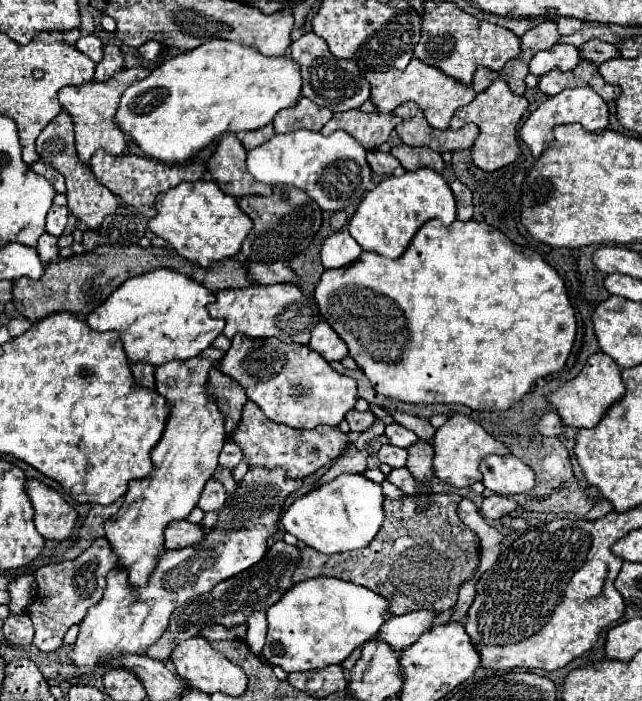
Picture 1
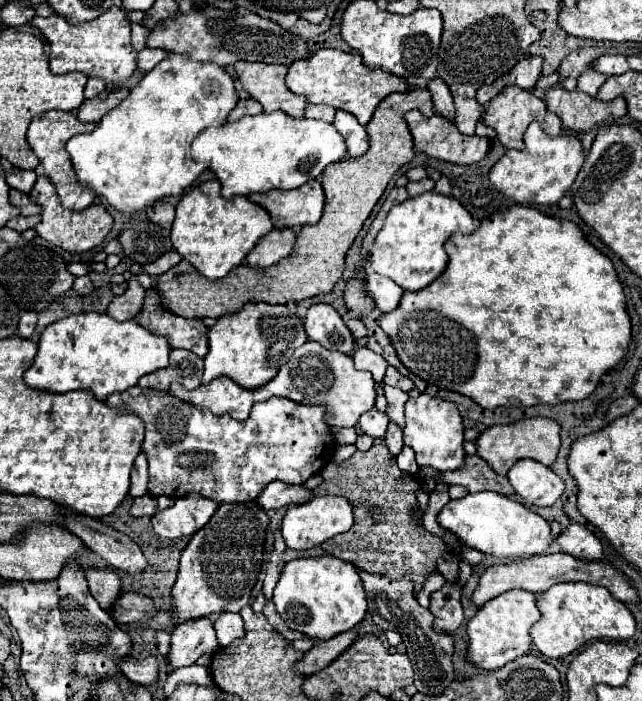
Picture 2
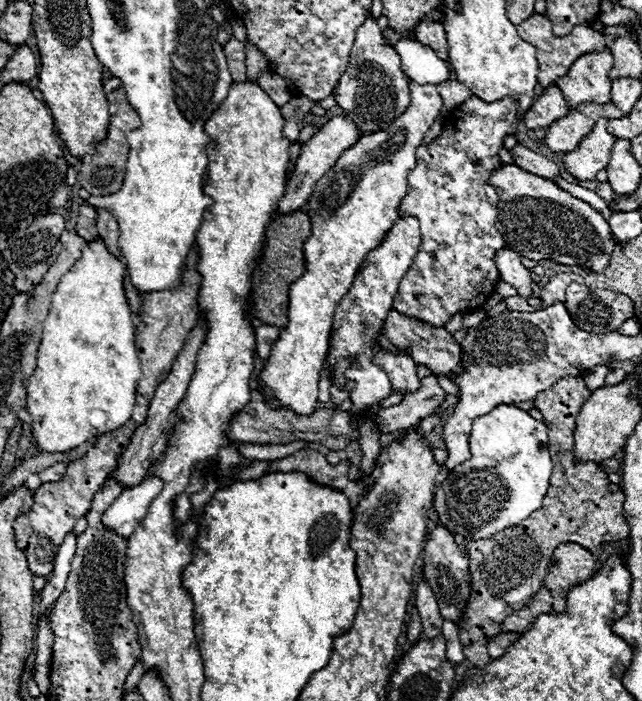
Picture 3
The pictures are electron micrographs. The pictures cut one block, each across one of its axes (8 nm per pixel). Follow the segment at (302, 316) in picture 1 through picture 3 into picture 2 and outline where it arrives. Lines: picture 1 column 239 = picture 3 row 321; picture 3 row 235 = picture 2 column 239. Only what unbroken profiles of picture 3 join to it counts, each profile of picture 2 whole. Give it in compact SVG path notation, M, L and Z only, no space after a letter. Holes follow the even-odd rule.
M248 302L240 312L218 318L210 328L208 342L210 350L204 356L202 384L210 384L218 376L228 376L242 388L256 390L276 378L278 370L292 358L294 350L306 342L306 330L302 320L284 304Z

